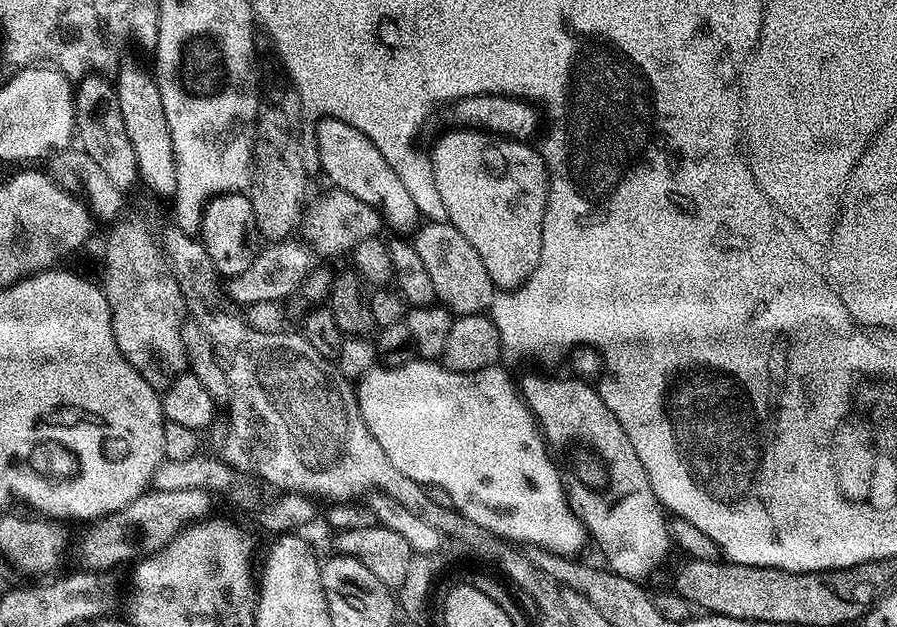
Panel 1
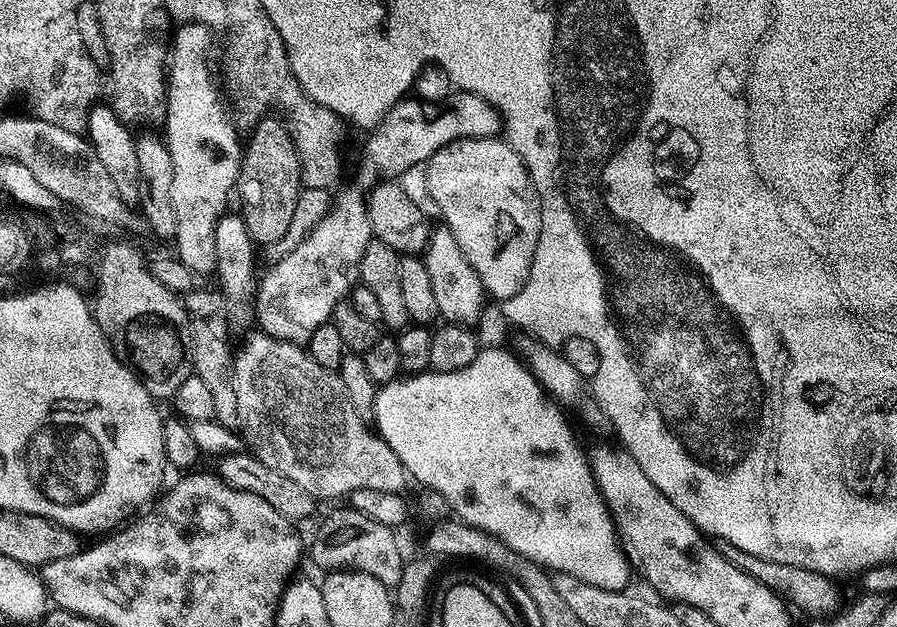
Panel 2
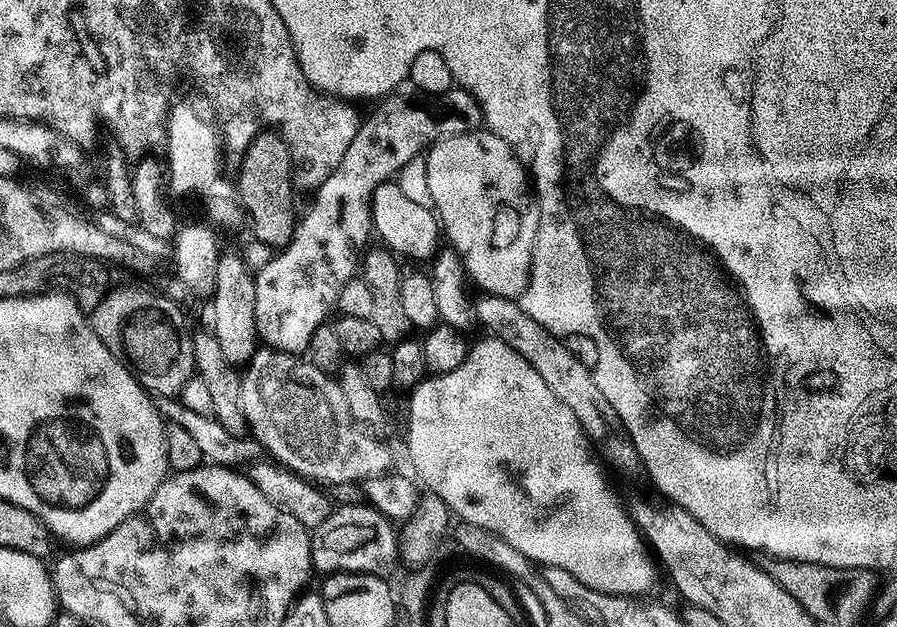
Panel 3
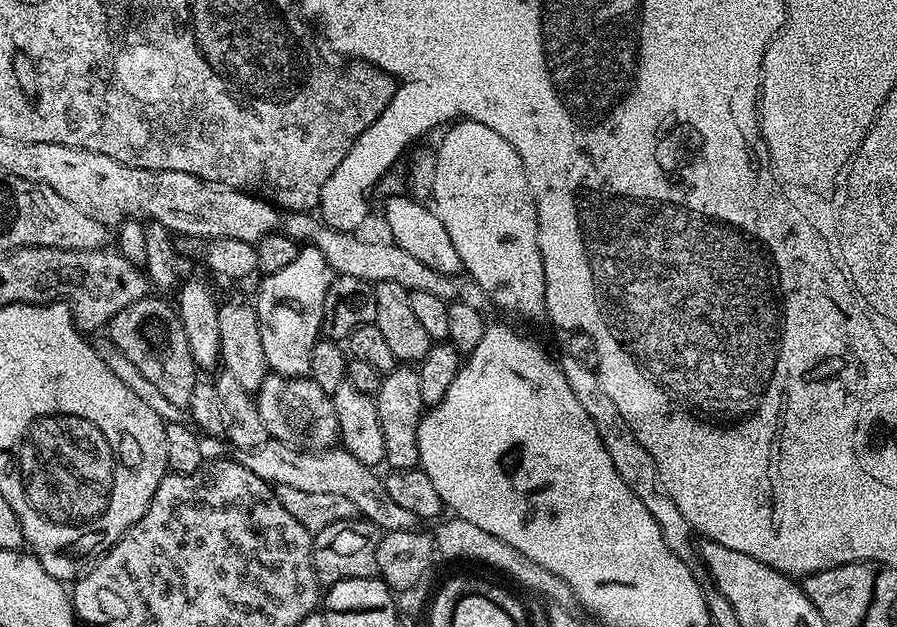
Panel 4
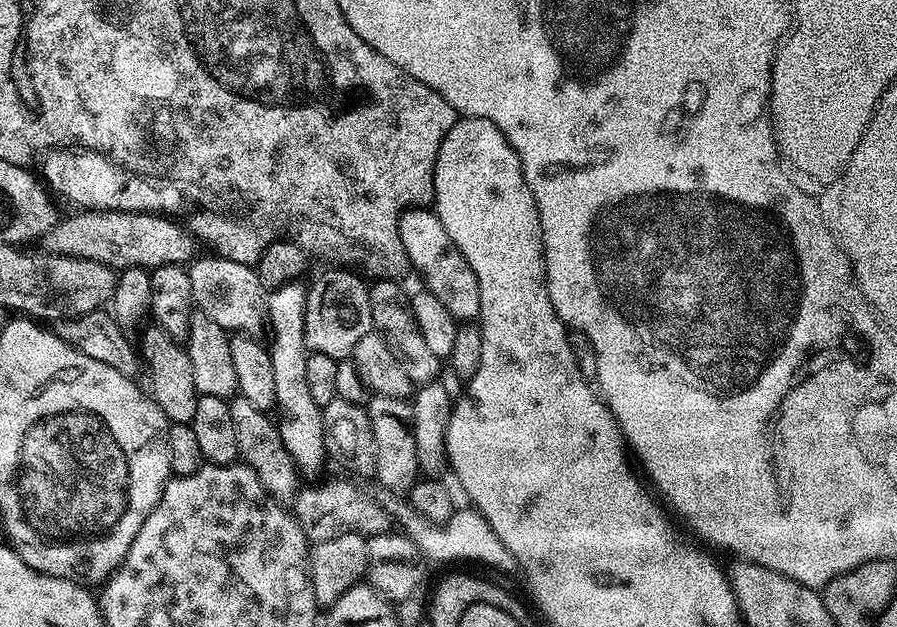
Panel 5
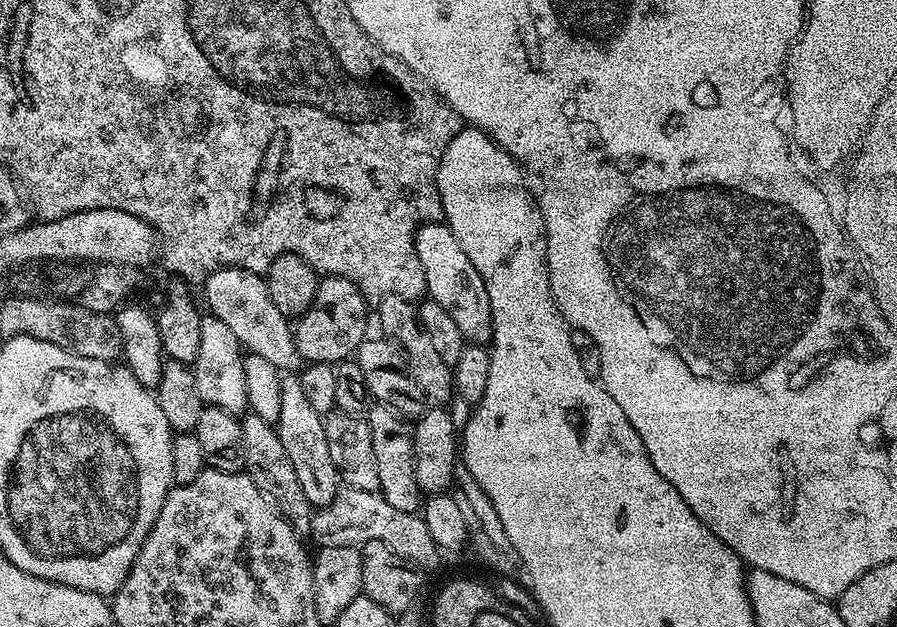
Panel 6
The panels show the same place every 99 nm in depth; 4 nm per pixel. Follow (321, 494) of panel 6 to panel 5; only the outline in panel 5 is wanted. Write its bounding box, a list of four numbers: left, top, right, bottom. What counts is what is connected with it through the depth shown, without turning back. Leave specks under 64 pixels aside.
[267,282,326,472]

